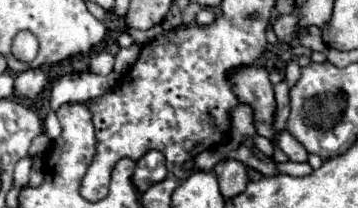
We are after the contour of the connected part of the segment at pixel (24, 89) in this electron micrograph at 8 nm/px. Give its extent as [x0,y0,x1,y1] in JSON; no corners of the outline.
[16,67,50,99]

